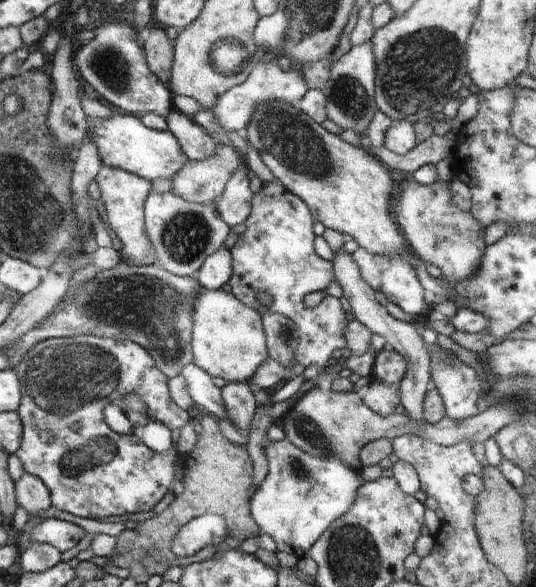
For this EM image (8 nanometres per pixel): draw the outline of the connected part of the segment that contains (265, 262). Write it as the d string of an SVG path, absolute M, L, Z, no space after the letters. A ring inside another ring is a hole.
M277 180L263 183L261 190L254 194L250 217L245 223L247 230L239 235L237 242L230 250L233 275L228 284L231 286L231 294L237 297L242 304L249 305L260 314L267 314L268 311L281 314L297 326L299 342L297 342L294 362L304 365L305 368L312 365L325 368L334 361L338 354L346 352L347 316L339 304L339 299L321 294L321 290L325 290L333 282L333 264L317 256L317 252L313 250L315 236L311 230L311 226L313 226L312 213L301 197L297 197L289 189L283 188ZM259 292L265 292L273 298L273 302L269 304L268 308L259 304L259 300L257 300ZM311 292L322 295L322 297L314 302L312 308L307 308L303 298Z

